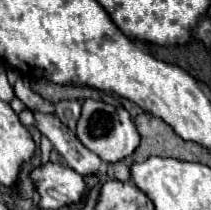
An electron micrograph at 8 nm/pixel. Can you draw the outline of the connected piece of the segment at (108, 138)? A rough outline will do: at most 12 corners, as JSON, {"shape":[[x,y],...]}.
{"shape":[[83,101],[77,139],[105,163],[129,157],[139,133],[123,107]]}

